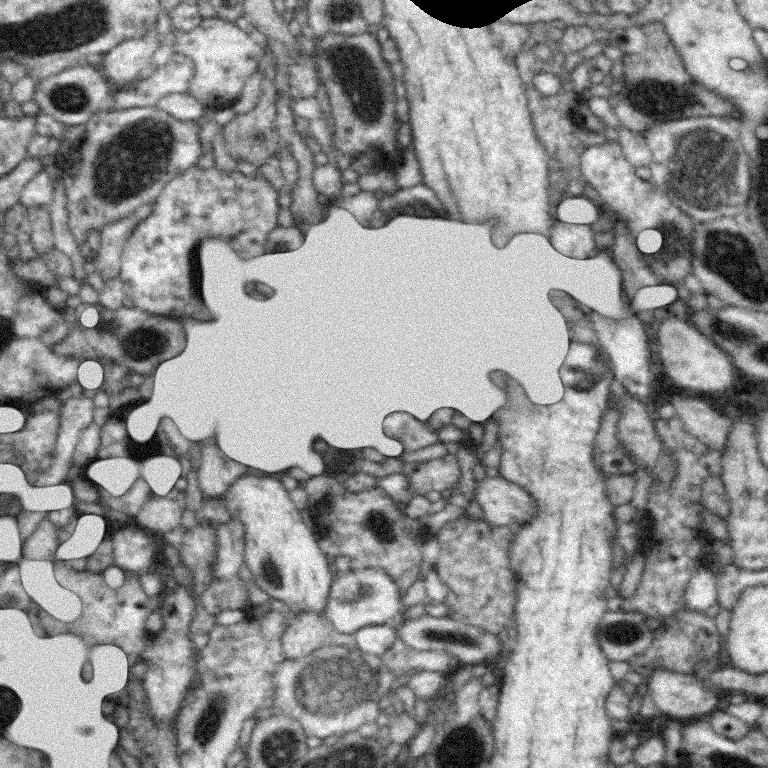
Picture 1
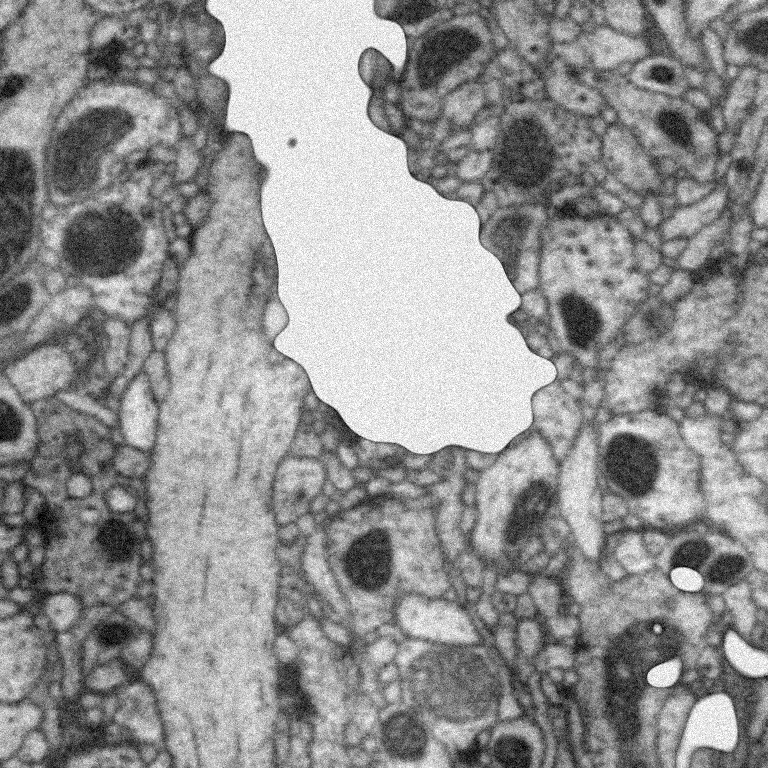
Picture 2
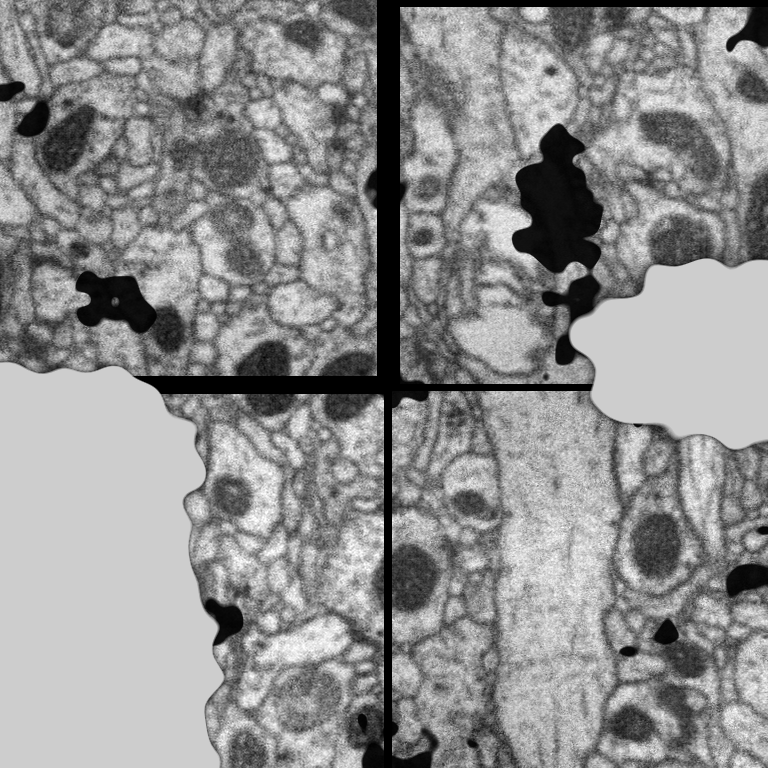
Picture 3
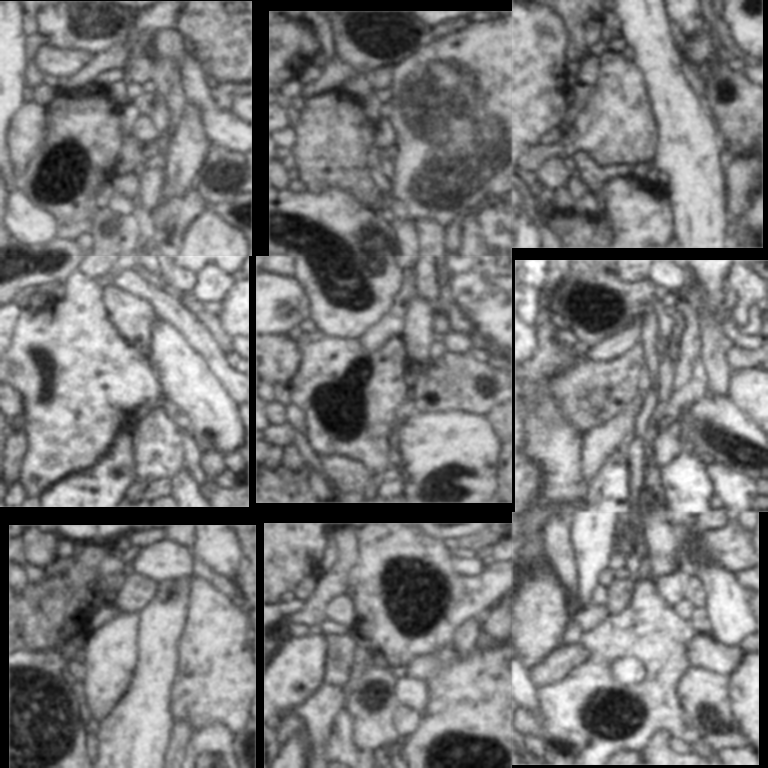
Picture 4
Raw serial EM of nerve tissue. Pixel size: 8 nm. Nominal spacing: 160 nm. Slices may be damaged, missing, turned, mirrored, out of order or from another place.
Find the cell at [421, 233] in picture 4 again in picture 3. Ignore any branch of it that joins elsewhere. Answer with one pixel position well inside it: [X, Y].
[427, 273]

